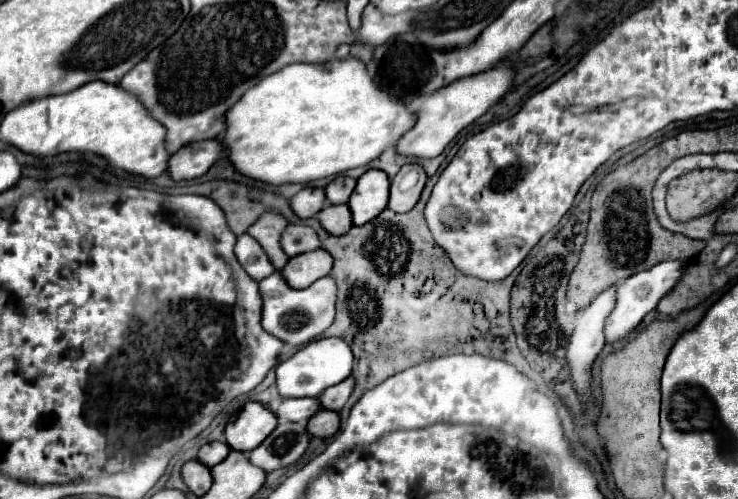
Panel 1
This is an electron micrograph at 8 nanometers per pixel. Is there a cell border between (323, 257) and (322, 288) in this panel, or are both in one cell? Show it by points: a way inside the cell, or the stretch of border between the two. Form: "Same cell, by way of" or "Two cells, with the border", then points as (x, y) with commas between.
Two cells, with the border (282, 270), (285, 281), (288, 281), (288, 284), (293, 289), (310, 287), (317, 279), (331, 274)

